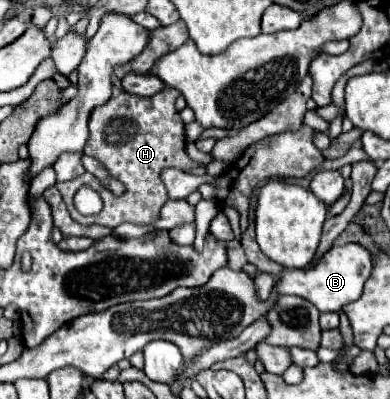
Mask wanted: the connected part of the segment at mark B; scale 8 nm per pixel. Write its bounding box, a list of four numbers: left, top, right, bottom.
[279,244,373,312]

